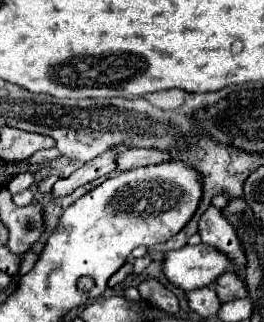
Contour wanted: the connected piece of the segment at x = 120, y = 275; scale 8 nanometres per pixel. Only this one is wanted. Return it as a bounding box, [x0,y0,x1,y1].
[108,262,133,287]

